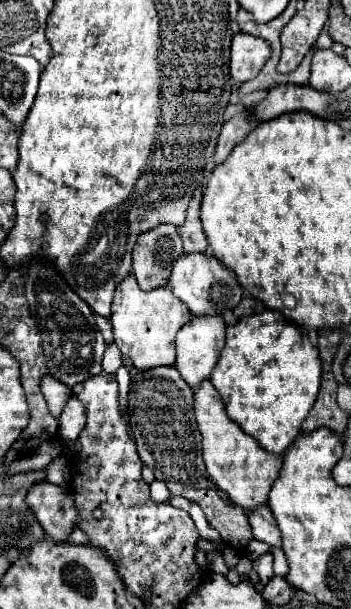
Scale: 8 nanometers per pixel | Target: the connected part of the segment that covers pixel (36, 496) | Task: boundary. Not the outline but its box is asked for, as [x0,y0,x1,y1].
[27,482,79,542]

